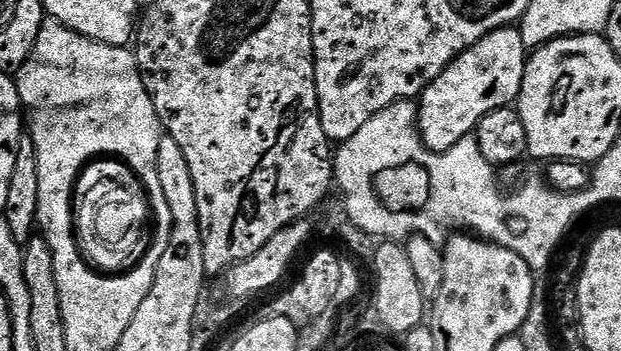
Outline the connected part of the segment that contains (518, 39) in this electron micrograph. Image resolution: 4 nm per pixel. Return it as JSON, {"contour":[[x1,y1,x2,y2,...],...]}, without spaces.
{"contour":[[517,27,492,31,458,56,422,92,417,102,418,133,426,148,434,153,448,151,456,147,460,139,471,136,484,115,511,108,522,90,527,56,526,44]]}

